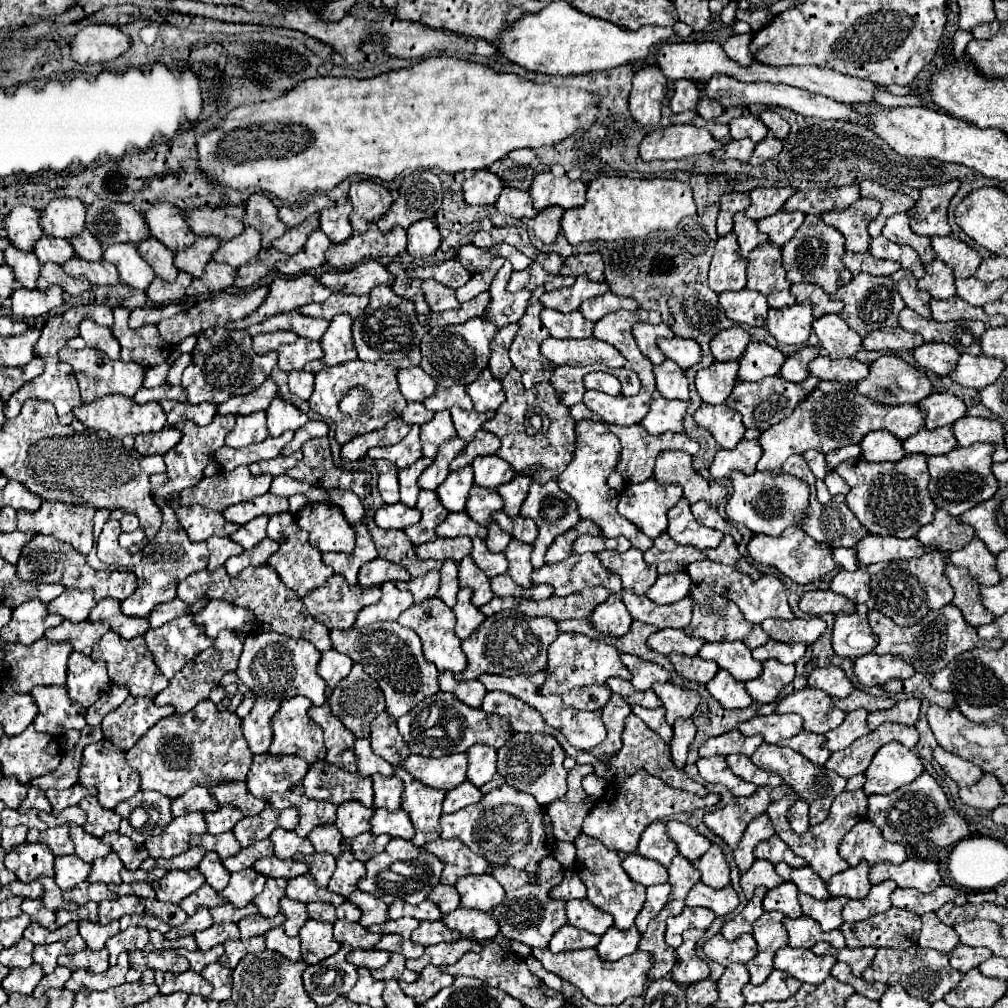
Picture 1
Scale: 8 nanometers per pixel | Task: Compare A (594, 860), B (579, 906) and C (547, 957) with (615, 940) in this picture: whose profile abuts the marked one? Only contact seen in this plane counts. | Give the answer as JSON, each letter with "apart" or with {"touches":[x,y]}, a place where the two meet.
{"A":{"touches":[623,929]},"B":{"touches":[607,929]},"C":{"touches":[613,960]}}

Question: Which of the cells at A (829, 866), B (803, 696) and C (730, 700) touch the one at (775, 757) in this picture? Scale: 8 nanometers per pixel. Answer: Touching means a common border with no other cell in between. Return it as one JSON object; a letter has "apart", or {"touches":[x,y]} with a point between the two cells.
{"A":{"touches":[829,810]},"B":"apart","C":"apart"}

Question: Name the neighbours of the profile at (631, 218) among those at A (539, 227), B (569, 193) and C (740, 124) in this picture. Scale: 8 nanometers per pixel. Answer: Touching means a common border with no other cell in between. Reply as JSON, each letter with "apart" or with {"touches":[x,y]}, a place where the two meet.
{"A":{"touches":[559,219]},"B":{"touches":[580,205]},"C":"apart"}

